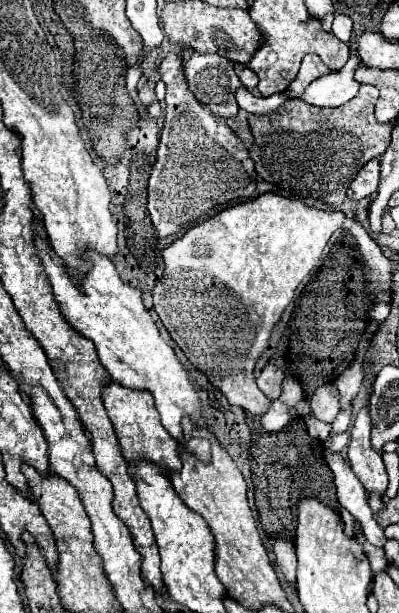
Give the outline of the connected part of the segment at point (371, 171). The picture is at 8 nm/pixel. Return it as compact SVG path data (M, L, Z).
M372 159L372 161L368 161L360 169L360 173L356 175L356 179L350 183L350 189L354 193L354 199L360 201L360 199L376 193L378 179L380 179L380 161L378 159Z

